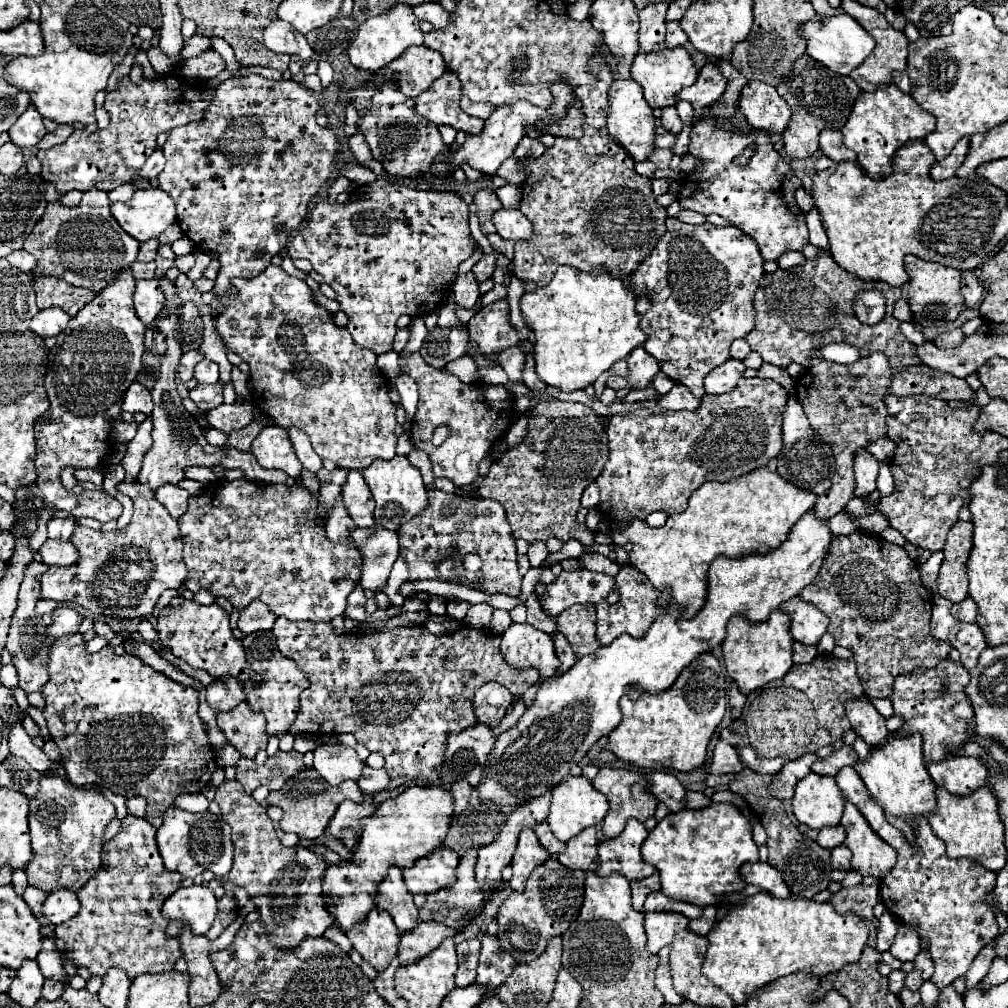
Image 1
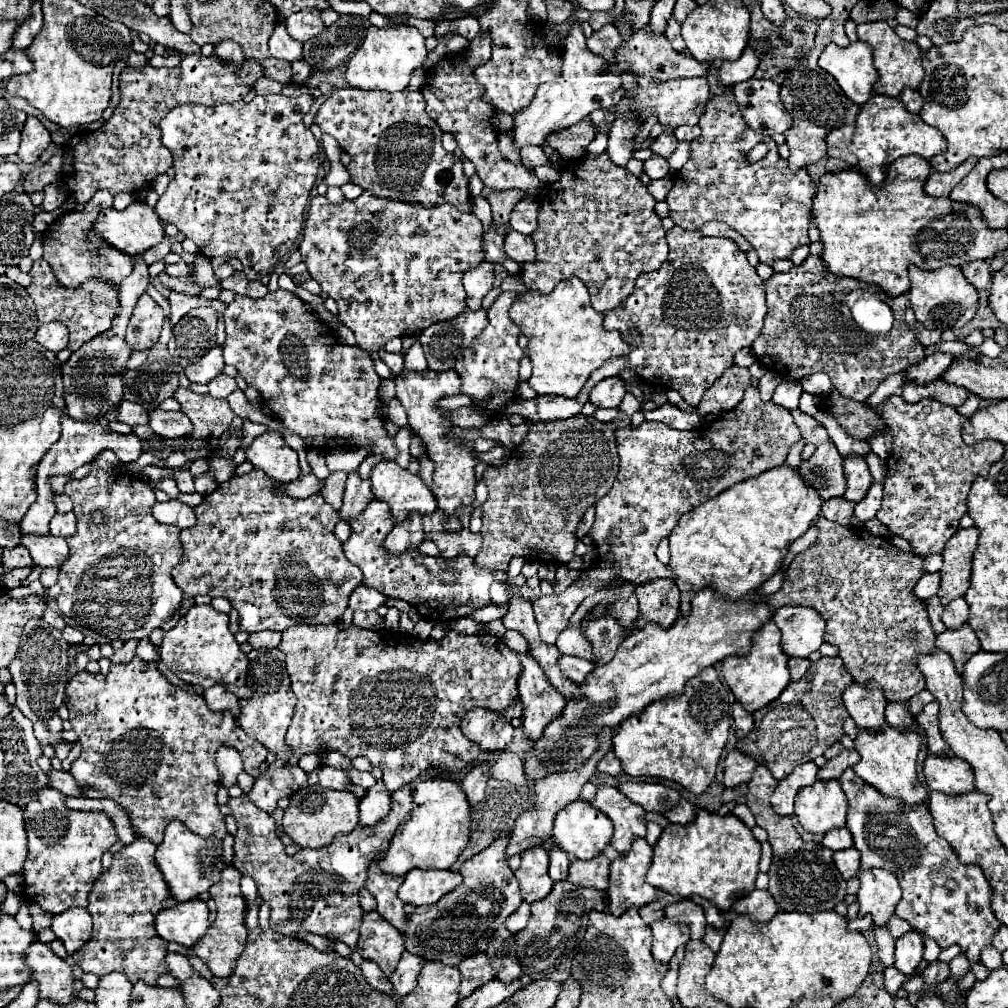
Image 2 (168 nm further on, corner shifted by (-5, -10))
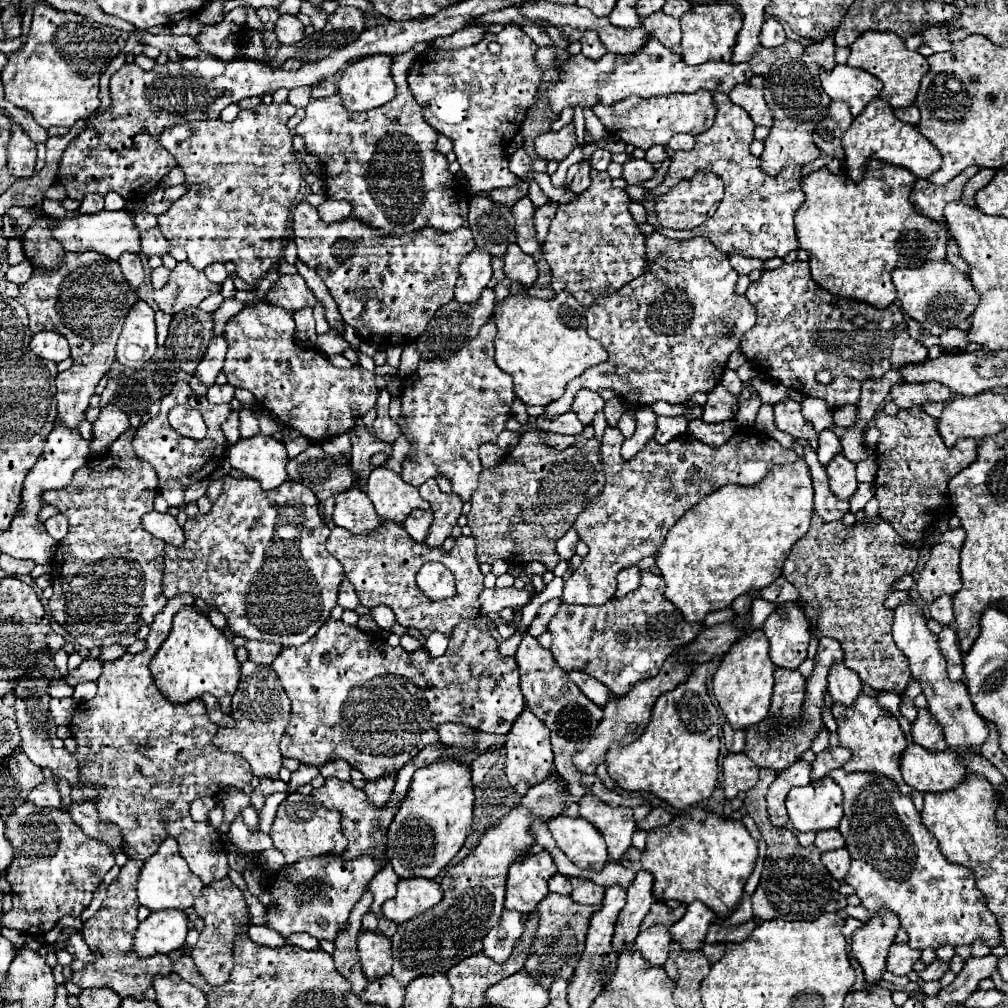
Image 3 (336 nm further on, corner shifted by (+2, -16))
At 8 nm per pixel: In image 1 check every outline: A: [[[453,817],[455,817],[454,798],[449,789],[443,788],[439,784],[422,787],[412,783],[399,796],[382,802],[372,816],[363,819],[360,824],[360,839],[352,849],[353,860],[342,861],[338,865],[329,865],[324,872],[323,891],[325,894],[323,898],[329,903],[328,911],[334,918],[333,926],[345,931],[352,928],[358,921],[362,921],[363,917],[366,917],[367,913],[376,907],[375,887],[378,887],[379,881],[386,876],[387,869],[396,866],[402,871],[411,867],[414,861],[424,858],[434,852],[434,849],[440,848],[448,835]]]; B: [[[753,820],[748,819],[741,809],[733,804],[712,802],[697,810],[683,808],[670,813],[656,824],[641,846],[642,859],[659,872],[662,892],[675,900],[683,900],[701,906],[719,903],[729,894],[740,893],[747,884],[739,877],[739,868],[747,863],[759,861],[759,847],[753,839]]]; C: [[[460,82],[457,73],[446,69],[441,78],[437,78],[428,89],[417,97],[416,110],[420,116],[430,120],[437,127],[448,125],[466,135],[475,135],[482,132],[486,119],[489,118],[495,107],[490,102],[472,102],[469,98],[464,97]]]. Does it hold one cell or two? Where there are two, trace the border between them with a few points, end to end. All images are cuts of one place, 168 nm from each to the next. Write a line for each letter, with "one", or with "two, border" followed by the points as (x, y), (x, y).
A: one
B: one
C: two, border (463, 96), (459, 101), (460, 107), (471, 115), (485, 120)

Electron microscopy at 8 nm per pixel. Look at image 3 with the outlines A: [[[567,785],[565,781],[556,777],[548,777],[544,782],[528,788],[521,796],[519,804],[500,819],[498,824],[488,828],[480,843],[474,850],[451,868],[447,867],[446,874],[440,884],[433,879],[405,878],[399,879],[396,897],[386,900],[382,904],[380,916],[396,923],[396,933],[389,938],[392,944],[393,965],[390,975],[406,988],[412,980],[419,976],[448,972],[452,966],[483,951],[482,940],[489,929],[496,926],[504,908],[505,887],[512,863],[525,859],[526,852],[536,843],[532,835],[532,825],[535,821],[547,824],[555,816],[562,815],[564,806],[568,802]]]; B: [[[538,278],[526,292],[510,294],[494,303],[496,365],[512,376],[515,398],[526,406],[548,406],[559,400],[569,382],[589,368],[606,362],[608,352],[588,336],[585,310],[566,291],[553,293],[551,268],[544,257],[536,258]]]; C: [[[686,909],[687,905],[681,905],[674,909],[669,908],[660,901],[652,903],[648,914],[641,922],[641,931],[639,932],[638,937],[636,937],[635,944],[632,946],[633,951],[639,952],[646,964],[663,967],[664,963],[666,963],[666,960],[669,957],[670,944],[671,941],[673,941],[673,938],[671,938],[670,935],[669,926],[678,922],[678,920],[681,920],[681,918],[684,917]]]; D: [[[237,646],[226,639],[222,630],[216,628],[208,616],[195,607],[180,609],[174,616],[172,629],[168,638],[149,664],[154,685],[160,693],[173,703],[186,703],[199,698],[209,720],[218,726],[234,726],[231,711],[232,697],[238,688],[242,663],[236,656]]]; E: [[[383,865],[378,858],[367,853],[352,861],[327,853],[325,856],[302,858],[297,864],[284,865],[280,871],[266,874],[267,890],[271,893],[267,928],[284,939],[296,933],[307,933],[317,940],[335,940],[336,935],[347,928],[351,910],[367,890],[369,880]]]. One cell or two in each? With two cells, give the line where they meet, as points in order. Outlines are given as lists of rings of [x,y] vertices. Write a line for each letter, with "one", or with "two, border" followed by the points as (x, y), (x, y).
A: two, border (440, 884), (439, 888), (442, 896), (438, 903), (415, 917), (397, 924)
B: two, border (526, 291), (532, 296), (544, 299), (549, 299), (557, 294)
C: two, border (668, 927), (666, 925), (654, 924), (641, 930)
D: two, border (199, 698), (205, 692), (209, 693), (217, 702), (218, 707), (229, 715)
E: one

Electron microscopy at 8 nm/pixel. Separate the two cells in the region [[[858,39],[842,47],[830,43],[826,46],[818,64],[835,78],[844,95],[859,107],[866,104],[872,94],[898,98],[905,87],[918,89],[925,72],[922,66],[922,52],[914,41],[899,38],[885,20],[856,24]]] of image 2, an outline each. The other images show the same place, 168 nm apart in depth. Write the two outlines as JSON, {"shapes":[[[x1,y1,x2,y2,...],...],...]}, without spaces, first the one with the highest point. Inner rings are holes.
{"shapes":[[[885,20,856,24,858,40,865,42,874,51,874,67,878,78,872,88,872,94,881,94,898,98,905,87,918,89,925,72,922,66,922,52,914,41,899,38]],[[858,39,846,47,830,43,819,56,818,64,835,78,844,95,860,107,871,98,878,78,873,54,872,47]]]}

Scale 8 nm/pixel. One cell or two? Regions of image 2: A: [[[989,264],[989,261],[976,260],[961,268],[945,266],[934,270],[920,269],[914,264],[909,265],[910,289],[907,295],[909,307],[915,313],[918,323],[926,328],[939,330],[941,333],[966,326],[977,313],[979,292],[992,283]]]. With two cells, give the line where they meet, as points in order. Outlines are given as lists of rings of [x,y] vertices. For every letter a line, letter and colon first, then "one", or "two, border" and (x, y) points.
A: two, border (961, 268), (963, 276), (978, 292)

